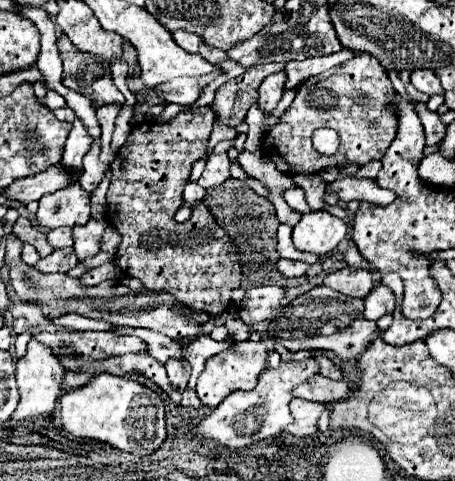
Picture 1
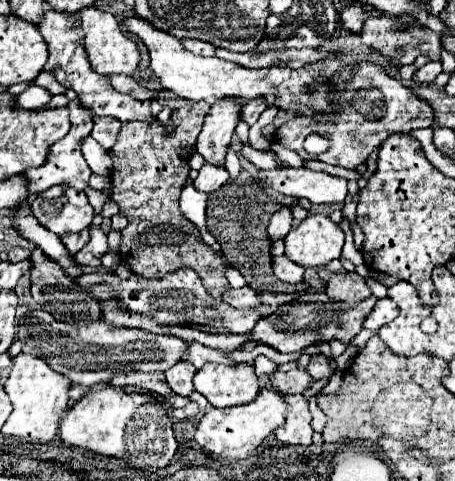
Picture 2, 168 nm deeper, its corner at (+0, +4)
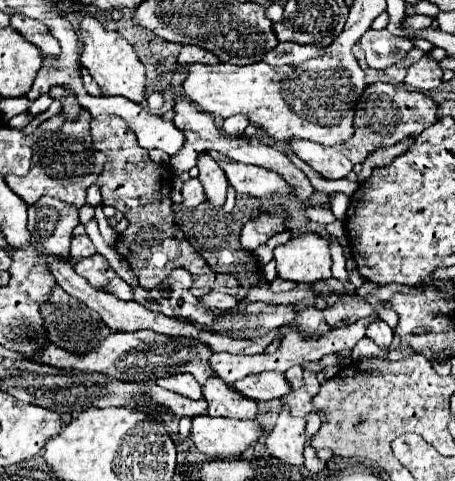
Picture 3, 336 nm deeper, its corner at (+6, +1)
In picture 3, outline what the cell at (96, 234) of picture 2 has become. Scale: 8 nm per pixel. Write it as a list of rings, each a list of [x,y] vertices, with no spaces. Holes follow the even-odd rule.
[[[100,254],[82,258],[80,262],[74,264],[74,270],[76,270],[76,274],[80,274],[82,278],[86,278],[94,288],[100,288],[100,290],[106,290],[108,282],[116,278],[116,272],[108,266],[106,258],[100,256]]]

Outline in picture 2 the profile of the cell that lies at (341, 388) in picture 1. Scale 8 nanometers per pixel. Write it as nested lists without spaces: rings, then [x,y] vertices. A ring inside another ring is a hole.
[[[292,369],[288,373],[272,373],[270,377],[272,381],[272,387],[276,391],[280,391],[282,395],[290,395],[290,393],[304,393],[312,383],[314,379],[310,377],[308,371],[300,371],[300,369]]]

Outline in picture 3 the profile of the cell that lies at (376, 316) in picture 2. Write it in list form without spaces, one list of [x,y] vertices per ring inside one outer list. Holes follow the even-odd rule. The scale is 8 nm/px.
[[[378,320],[378,322],[372,322],[372,324],[368,326],[366,336],[372,338],[380,348],[388,348],[388,346],[392,344],[392,336],[394,336],[394,334],[392,334],[392,328],[390,328],[386,322]]]

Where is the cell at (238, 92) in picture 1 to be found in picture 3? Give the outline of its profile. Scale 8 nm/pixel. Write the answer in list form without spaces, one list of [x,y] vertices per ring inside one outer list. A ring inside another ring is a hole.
[[[208,152],[198,156],[198,170],[200,170],[198,180],[202,182],[202,186],[206,190],[206,200],[212,206],[222,206],[226,202],[228,182],[226,182],[226,176],[222,174],[220,166]]]

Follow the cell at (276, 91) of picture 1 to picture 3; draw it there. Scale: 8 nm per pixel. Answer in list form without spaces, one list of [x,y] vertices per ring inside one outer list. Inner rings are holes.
[[[238,114],[238,116],[230,116],[230,118],[226,118],[224,120],[224,132],[228,134],[228,136],[244,136],[244,128],[248,126],[248,118],[244,118],[242,114]]]

